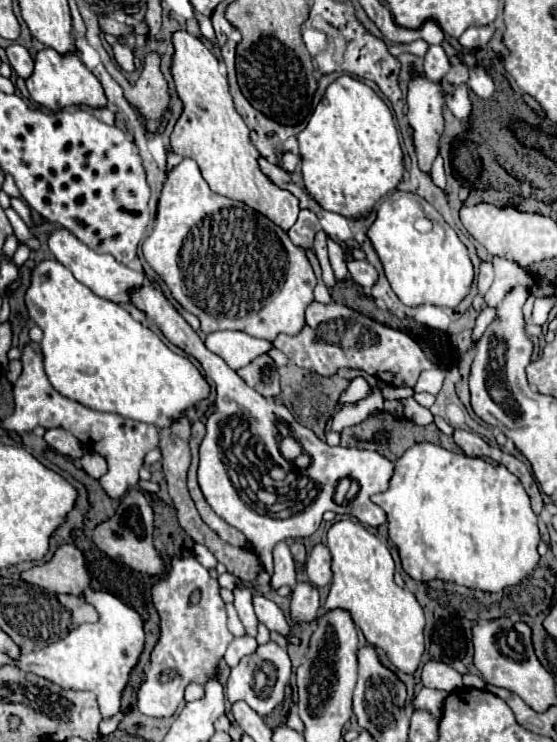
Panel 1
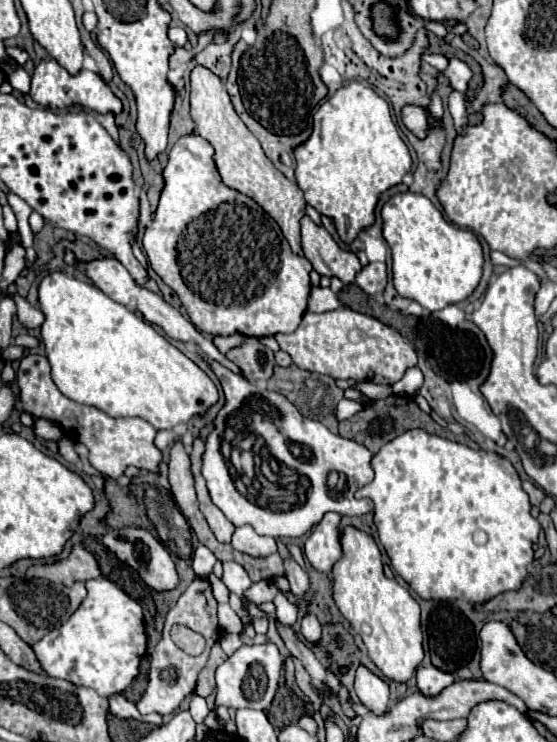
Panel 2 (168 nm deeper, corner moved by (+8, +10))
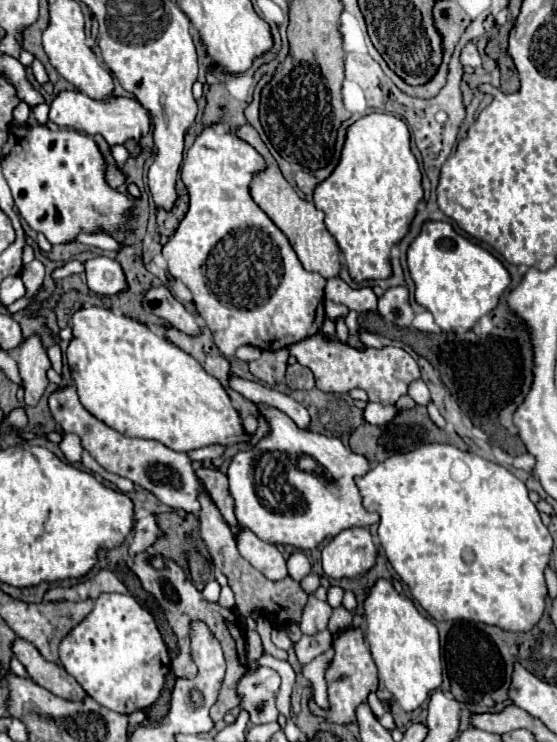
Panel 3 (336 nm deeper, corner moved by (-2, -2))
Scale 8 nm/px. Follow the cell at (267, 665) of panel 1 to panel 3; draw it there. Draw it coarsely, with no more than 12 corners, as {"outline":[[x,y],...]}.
{"outline":[[260,666],[238,682],[254,724],[276,722],[280,674]]}

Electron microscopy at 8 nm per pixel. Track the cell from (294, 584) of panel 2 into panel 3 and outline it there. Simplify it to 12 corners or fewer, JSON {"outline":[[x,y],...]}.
{"outline":[[302,552],[290,554],[288,574],[300,582],[310,574],[310,562]]}

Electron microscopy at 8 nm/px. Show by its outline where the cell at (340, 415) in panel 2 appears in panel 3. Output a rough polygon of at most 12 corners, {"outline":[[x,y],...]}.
{"outline":[[368,402],[364,408],[366,422],[376,426],[388,424],[396,406]]}

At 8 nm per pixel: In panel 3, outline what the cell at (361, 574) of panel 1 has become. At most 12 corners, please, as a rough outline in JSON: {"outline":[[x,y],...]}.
{"outline":[[378,580],[364,602],[380,682],[406,712],[442,684],[438,628]]}

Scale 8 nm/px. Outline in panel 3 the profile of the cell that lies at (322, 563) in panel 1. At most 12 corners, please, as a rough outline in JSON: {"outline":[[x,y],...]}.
{"outline":[[348,528],[322,550],[330,578],[376,564],[368,528]]}

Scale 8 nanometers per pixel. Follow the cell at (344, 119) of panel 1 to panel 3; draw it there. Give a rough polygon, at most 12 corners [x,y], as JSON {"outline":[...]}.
{"outline":[[348,128],[314,192],[354,282],[392,276],[422,174],[410,132]]}

